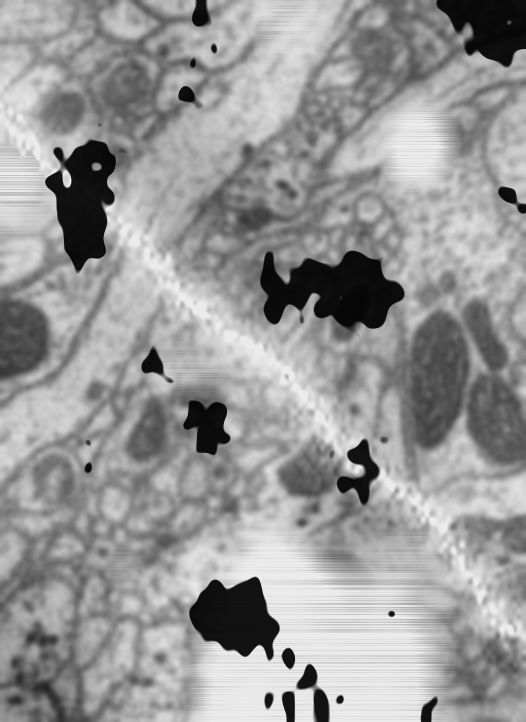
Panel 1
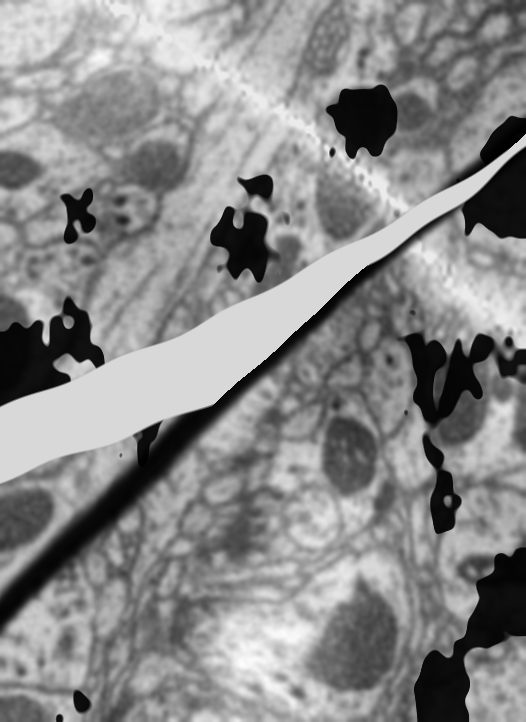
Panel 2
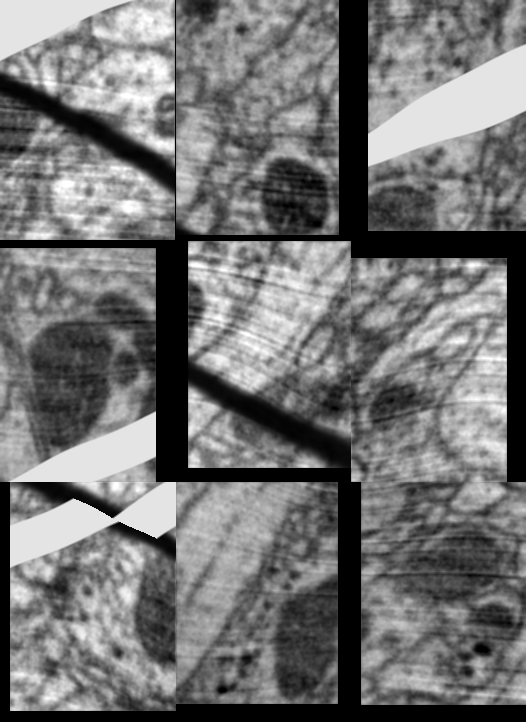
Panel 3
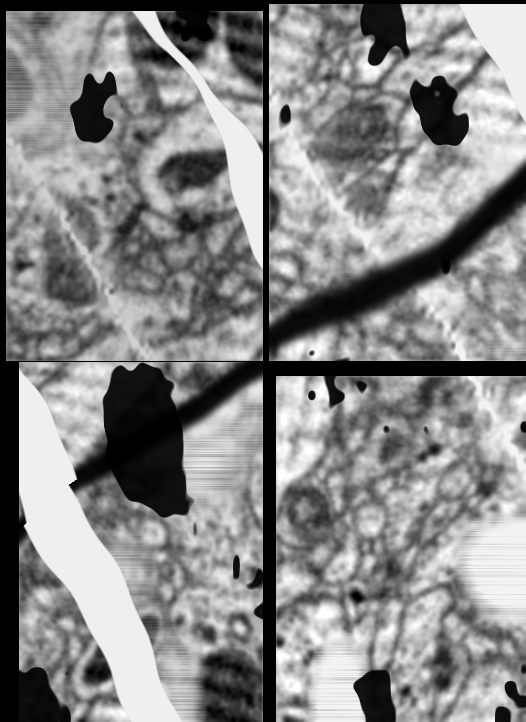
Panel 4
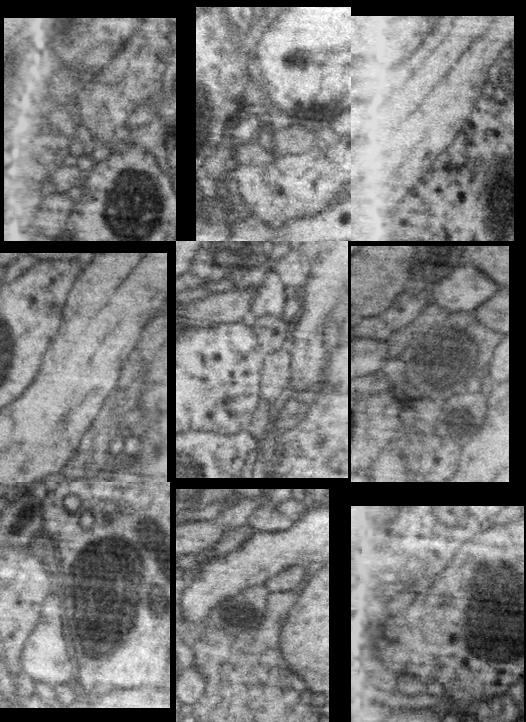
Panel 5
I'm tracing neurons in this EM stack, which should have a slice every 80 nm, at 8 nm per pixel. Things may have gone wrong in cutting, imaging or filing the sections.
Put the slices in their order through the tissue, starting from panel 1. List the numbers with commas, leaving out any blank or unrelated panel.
1, 4, 5, 3, 2

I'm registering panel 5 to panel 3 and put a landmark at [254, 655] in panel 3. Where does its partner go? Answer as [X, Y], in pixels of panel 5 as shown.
[453, 203]

